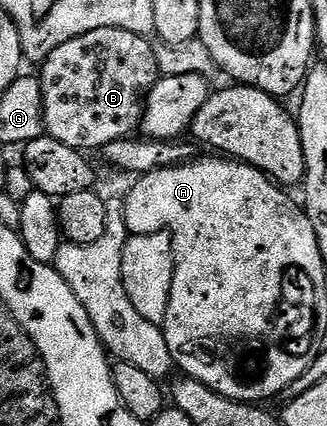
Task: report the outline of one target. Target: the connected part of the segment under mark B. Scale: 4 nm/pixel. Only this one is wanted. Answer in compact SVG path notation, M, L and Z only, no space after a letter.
M104 27L91 33L75 35L71 41L60 43L43 60L39 70L45 134L82 153L100 152L111 141L132 136L141 122L143 93L148 92L159 78L157 55L149 41L146 36L136 35L122 27Z

